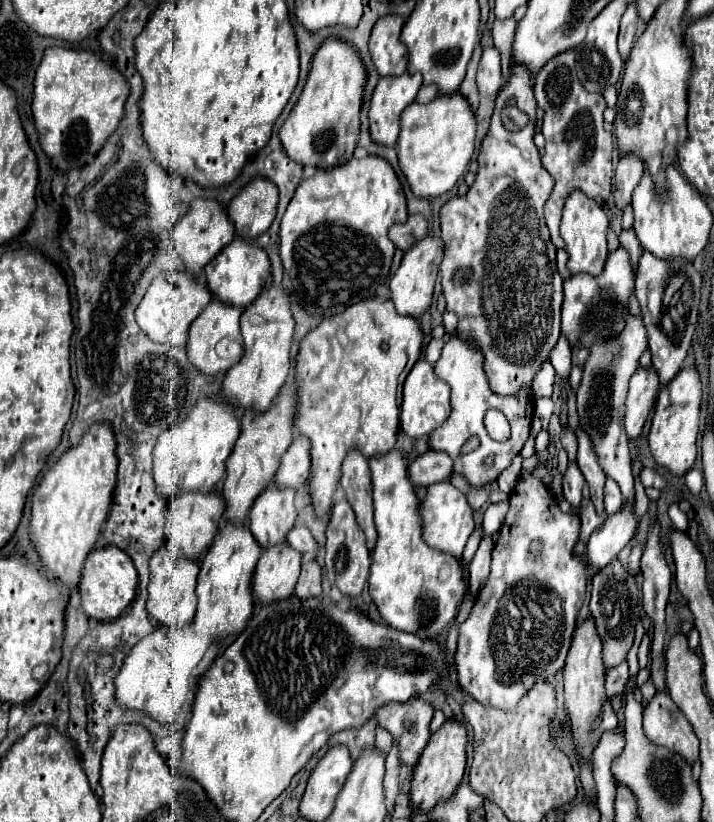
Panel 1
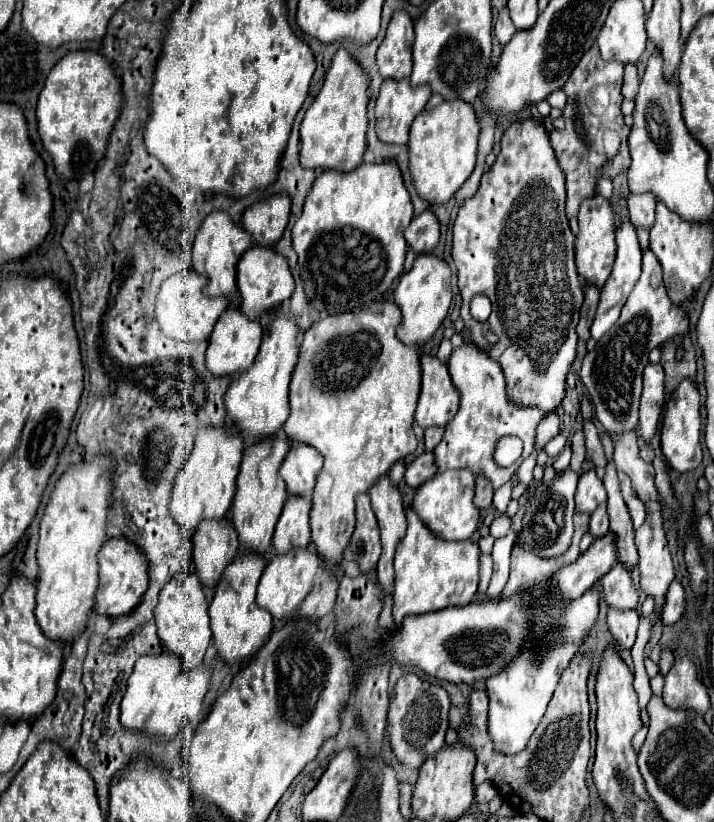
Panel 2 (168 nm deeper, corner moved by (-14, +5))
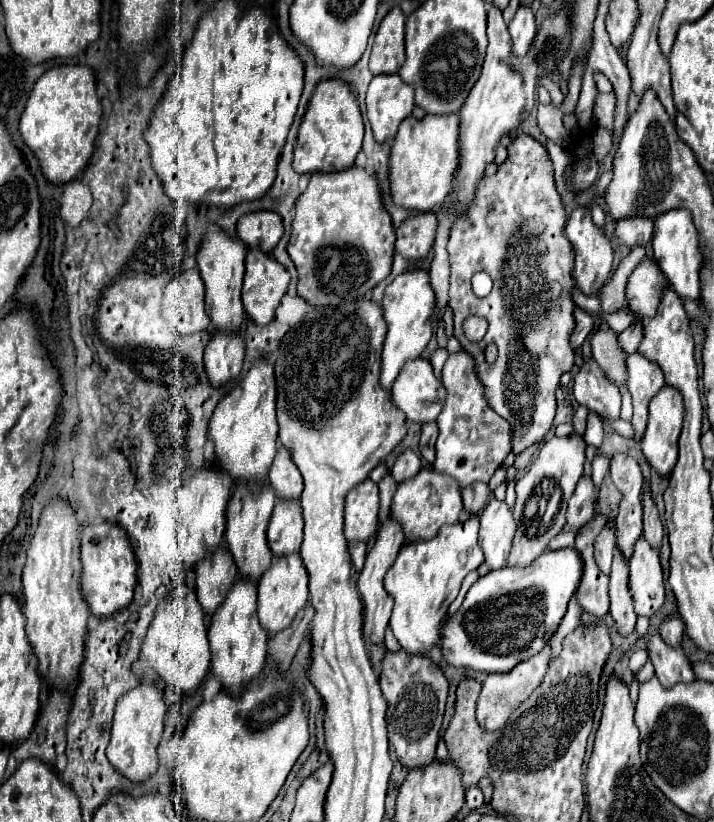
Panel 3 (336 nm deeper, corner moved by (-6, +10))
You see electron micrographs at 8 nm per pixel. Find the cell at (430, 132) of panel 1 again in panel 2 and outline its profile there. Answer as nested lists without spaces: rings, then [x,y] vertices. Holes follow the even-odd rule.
[[[445,101],[433,111],[423,111],[415,117],[409,133],[409,171],[413,187],[417,189],[421,199],[429,201],[429,205],[443,205],[459,191],[459,187],[469,179],[469,175],[475,169],[477,137],[479,137],[479,119],[475,117],[473,105],[465,101]]]

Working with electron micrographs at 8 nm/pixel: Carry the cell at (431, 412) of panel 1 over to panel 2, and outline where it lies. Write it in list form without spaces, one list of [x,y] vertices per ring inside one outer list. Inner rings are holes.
[[[421,355],[419,367],[421,367],[421,393],[419,393],[419,401],[415,409],[415,423],[421,425],[423,429],[433,427],[433,425],[445,427],[459,409],[459,393],[449,379],[447,365],[433,355]]]

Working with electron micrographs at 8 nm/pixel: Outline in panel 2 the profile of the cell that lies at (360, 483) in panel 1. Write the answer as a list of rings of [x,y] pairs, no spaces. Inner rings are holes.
[[[381,477],[369,489],[369,495],[379,521],[381,545],[383,545],[383,551],[377,563],[377,583],[383,589],[383,597],[387,597],[395,581],[395,573],[393,573],[395,547],[405,537],[405,529],[407,529],[405,507],[403,507],[399,489],[391,485],[389,477]]]

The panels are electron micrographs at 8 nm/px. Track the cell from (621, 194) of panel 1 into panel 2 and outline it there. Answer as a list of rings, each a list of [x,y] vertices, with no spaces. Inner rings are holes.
[[[629,193],[627,197],[629,201],[629,213],[631,213],[631,221],[637,227],[645,227],[651,229],[651,225],[655,223],[655,197],[651,193],[643,193],[643,195],[635,195]]]

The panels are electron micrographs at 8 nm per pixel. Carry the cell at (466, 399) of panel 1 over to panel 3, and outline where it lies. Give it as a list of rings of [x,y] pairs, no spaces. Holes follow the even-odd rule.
[[[465,350],[449,354],[441,380],[447,390],[447,400],[437,418],[439,438],[433,468],[453,476],[461,488],[473,482],[487,484],[511,452],[511,426],[487,404],[483,384],[479,384],[479,376],[475,372],[475,360]]]

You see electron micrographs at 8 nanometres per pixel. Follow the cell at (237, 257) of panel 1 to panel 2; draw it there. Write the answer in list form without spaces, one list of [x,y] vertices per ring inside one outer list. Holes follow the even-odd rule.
[[[249,247],[239,265],[237,265],[237,287],[241,293],[241,309],[243,313],[247,313],[249,317],[263,317],[265,313],[273,311],[275,307],[279,307],[285,299],[289,299],[295,291],[295,281],[293,275],[289,271],[287,259],[279,253],[275,253],[273,249],[265,249],[265,247]]]

